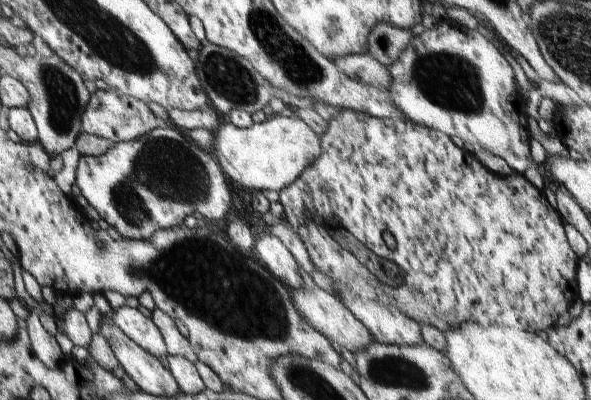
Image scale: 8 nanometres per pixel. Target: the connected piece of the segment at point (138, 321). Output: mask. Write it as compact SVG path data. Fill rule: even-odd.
M127 306L117 308L117 310L113 310L111 316L105 316L103 322L115 324L115 328L119 328L129 340L133 340L147 352L151 352L157 360L161 356L167 358L169 352L165 348L165 342L159 334L157 326L153 324L151 318L145 318L137 308L127 308Z

